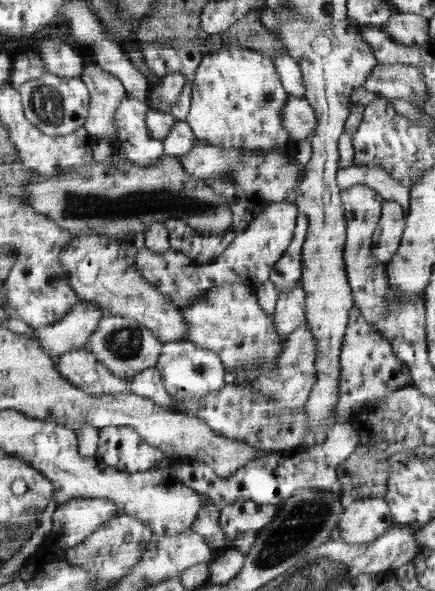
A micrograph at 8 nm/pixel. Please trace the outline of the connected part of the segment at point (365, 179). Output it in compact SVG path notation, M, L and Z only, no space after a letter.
M362 165L341 169L337 175L341 192L356 185L366 185L374 189L385 200L393 200L402 205L405 214L410 211L410 191L402 182L392 177L384 167Z

